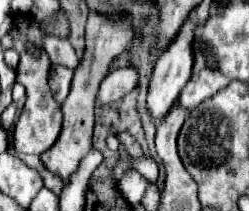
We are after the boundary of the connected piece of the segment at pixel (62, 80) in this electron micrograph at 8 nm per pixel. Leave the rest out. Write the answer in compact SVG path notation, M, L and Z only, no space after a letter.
M51 66L51 76L49 76L49 86L51 92L55 96L55 100L59 104L63 104L63 100L69 94L69 86L71 86L71 78L73 78L73 70L65 68L65 66Z

